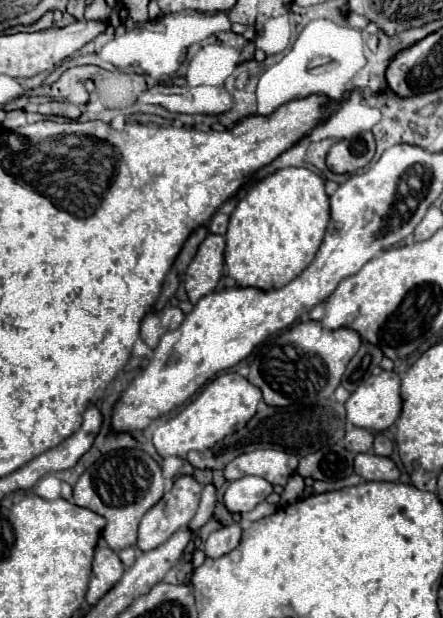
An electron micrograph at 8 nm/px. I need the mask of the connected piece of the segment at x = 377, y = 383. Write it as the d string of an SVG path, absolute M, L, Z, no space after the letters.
M382 371L372 383L358 387L346 401L348 421L378 433L390 429L398 421L400 409L400 377L394 371Z

